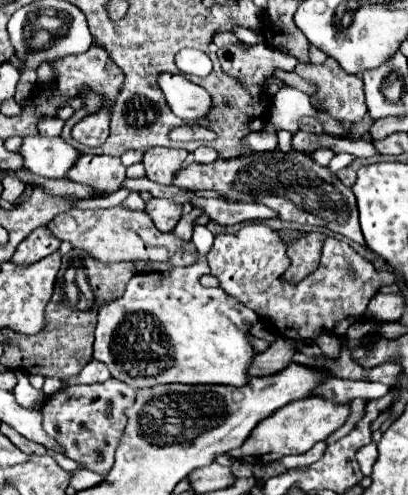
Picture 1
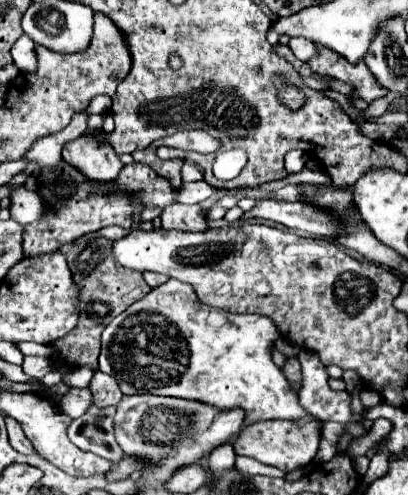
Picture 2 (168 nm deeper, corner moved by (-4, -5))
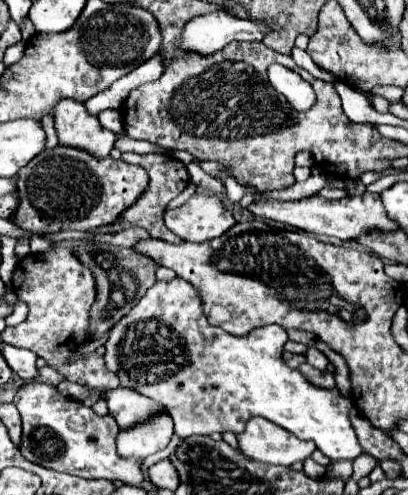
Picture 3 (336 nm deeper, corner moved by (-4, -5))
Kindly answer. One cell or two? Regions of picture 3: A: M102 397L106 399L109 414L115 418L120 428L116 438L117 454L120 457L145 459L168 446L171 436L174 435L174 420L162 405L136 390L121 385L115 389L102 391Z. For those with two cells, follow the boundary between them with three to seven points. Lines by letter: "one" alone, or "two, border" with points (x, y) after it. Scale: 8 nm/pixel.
A: two, border (163, 410), (160, 410), (144, 421), (139, 421), (128, 428), (120, 429)

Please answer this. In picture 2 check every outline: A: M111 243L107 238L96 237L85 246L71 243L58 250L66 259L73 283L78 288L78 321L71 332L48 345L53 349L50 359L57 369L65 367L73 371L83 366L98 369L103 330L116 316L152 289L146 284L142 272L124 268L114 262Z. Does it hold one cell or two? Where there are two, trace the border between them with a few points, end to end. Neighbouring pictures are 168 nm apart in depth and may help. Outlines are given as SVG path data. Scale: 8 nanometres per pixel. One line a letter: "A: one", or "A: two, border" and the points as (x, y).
A: one

